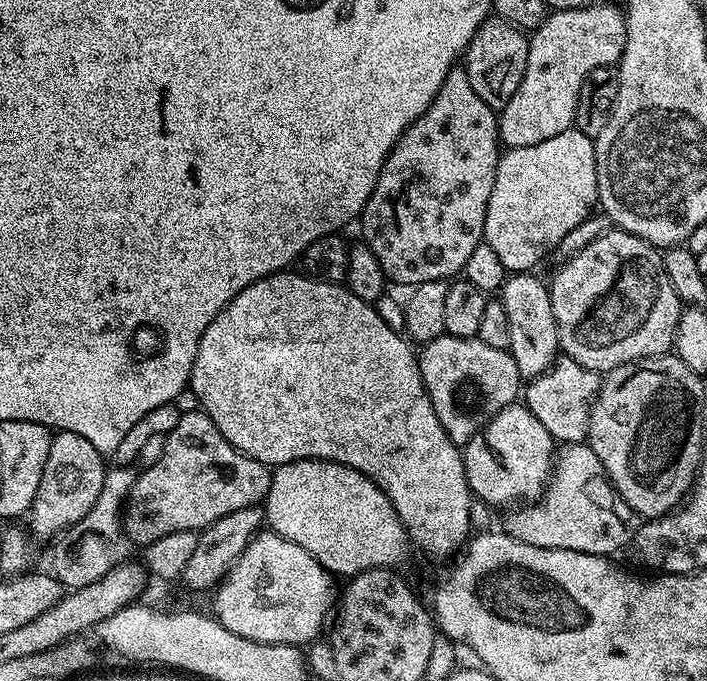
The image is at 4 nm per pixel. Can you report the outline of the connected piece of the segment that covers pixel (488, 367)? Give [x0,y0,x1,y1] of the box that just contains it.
[418,336,522,446]

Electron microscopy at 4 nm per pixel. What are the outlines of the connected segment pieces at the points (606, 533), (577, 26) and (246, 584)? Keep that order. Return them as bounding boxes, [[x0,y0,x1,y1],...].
[[503,442,638,557],[499,2,628,149],[214,530,338,646]]

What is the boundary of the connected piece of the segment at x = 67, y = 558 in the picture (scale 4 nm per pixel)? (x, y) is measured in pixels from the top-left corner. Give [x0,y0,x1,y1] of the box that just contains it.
[52,434,166,590]

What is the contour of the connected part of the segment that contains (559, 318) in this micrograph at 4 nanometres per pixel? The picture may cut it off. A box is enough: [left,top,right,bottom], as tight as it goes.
[548,230,682,374]

